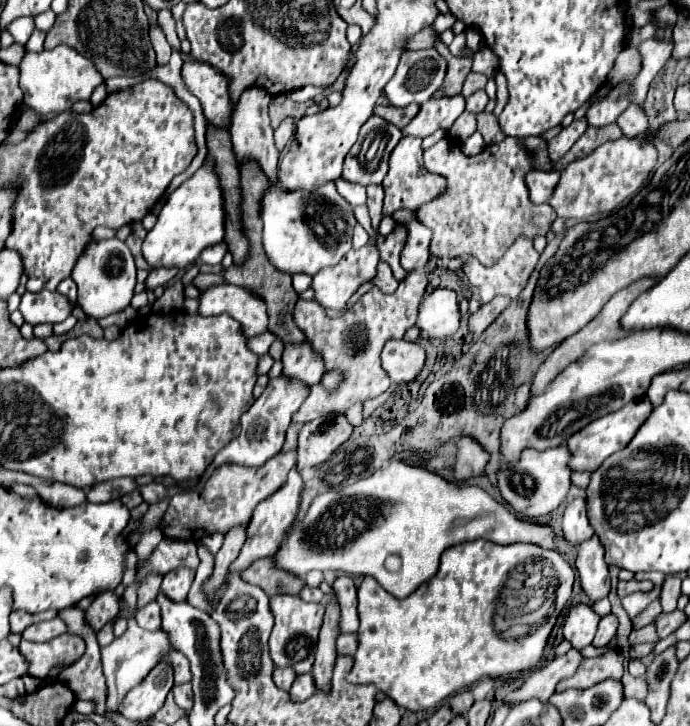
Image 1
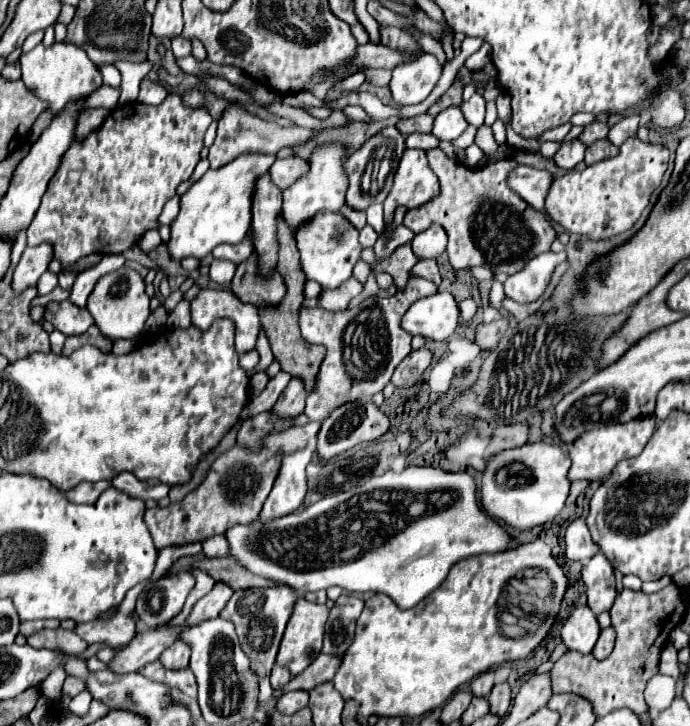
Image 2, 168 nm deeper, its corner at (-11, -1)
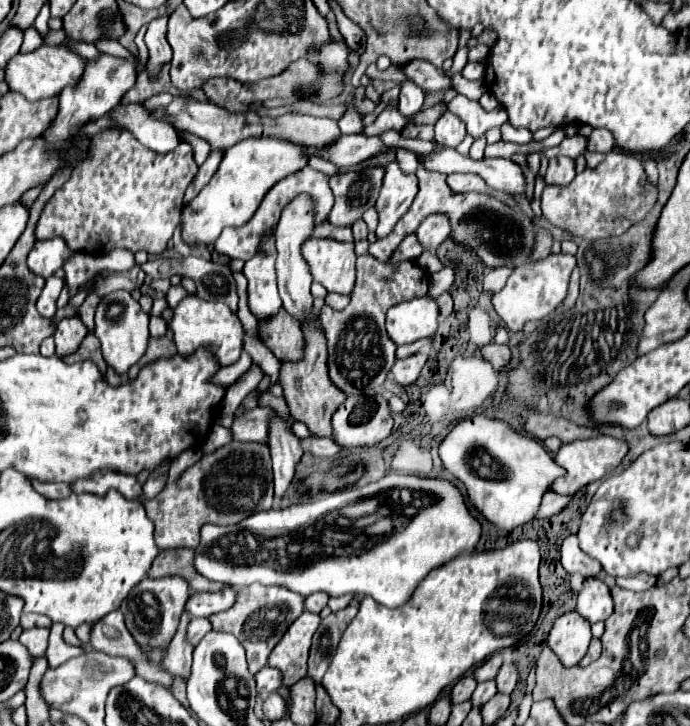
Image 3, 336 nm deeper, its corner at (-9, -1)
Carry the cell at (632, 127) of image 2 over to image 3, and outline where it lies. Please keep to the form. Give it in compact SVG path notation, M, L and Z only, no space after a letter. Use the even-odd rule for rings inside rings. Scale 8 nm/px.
M594 129L588 137L588 149L590 151L600 151L600 153L610 153L616 147L614 135L608 129Z

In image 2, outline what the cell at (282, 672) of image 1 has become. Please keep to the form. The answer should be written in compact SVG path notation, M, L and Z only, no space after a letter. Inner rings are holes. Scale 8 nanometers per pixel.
M274 665L272 673L270 673L270 685L272 685L274 689L284 687L284 683L288 683L290 677L292 677L292 675L290 675L288 669L284 669L284 667L280 667L280 665Z

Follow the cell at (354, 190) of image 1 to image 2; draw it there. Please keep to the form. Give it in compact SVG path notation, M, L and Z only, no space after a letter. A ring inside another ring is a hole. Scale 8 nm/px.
M376 205L376 207L368 207L366 211L366 217L368 217L368 225L372 225L376 229L376 233L380 235L382 229L384 229L384 219L382 219L382 205Z

